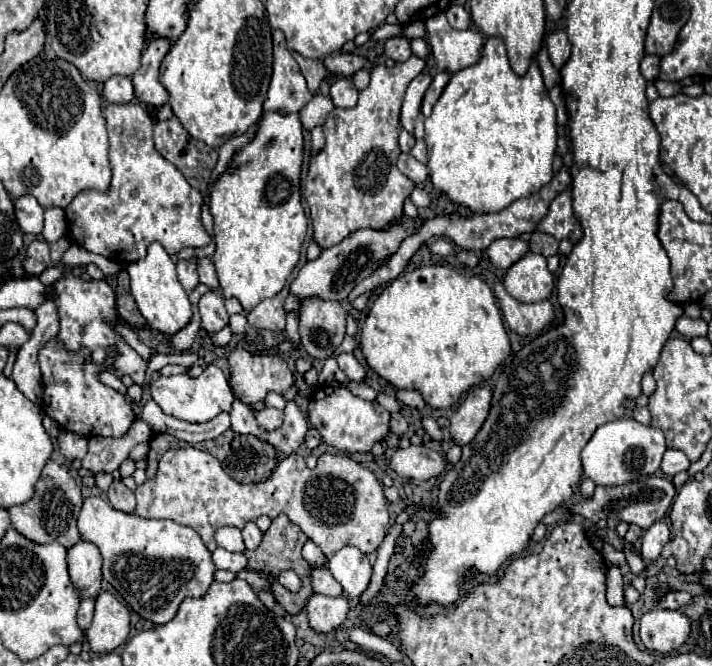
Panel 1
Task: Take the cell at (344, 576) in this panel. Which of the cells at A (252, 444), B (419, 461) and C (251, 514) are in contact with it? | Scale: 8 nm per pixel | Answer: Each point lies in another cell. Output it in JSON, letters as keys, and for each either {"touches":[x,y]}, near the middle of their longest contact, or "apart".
{"A":"apart","B":"apart","C":{"touches":[345,546]}}

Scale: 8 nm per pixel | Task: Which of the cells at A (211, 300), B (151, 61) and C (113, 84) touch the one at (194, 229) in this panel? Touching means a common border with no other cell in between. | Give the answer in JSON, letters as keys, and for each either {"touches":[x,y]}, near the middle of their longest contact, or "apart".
{"A":"apart","B":{"touches":[140,102]},"C":{"touches":[119,103]}}

